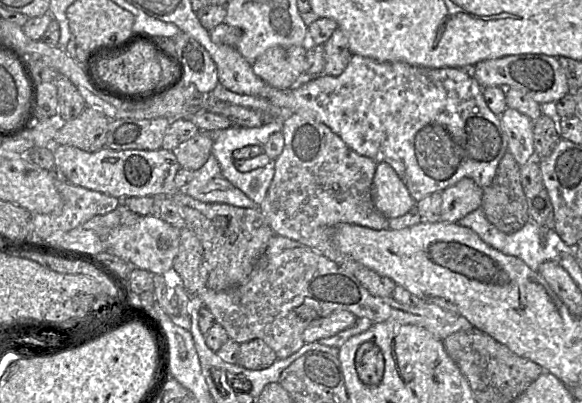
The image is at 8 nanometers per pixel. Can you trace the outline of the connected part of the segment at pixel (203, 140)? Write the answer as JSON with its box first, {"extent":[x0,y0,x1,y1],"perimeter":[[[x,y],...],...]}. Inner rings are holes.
{"extent":[172,130,213,171],"perimeter":[[[200,130],[194,137],[172,150],[181,168],[196,171],[211,156],[213,140],[209,131]]]}

